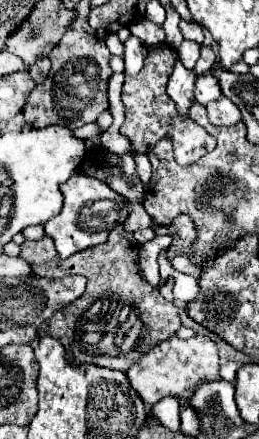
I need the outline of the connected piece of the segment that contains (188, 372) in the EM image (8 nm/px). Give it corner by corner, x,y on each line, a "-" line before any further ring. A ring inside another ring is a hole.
195,336
191,340
169,338
169,342
161,342
155,348
151,348
125,374
131,386
137,390
137,394
143,398
143,402
153,406
165,396
193,394
197,384
219,380
219,350
215,342
205,336

